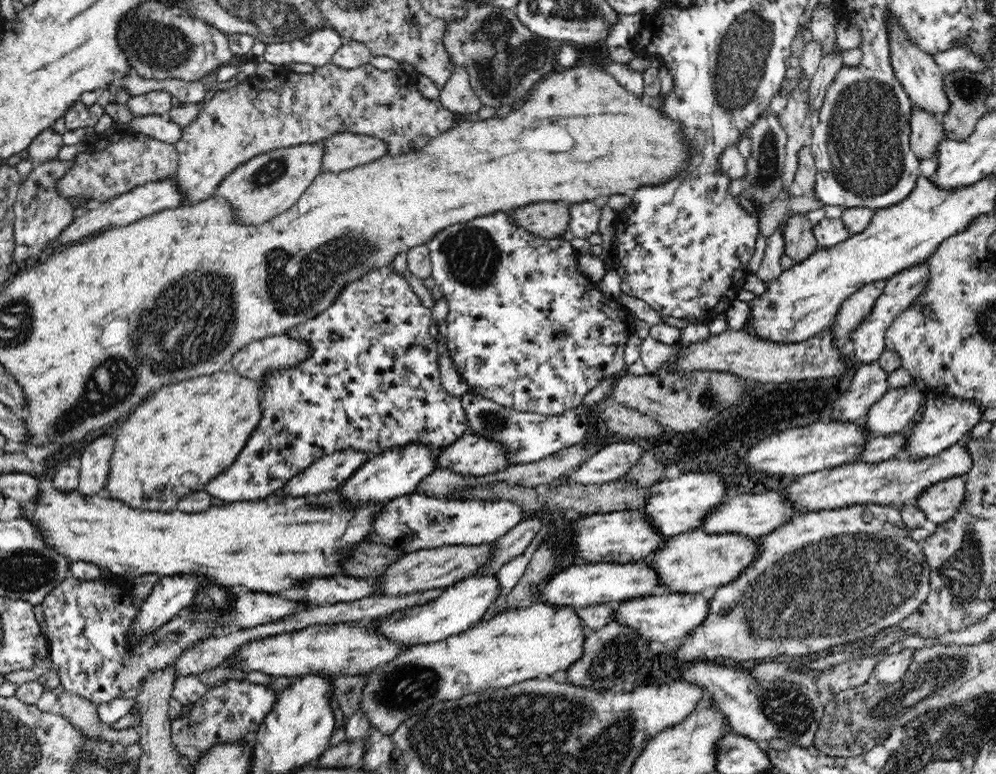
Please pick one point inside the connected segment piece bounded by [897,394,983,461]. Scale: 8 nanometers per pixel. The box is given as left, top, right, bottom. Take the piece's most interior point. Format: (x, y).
(946, 420)

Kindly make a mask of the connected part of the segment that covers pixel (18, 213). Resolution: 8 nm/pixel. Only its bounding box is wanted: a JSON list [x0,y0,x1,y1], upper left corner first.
[14,161,74,246]

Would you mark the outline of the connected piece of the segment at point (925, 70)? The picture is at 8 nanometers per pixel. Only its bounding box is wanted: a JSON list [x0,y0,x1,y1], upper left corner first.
[886,10,948,114]

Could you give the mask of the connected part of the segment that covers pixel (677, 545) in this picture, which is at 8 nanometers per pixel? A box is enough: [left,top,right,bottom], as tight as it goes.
[644,529,759,595]

